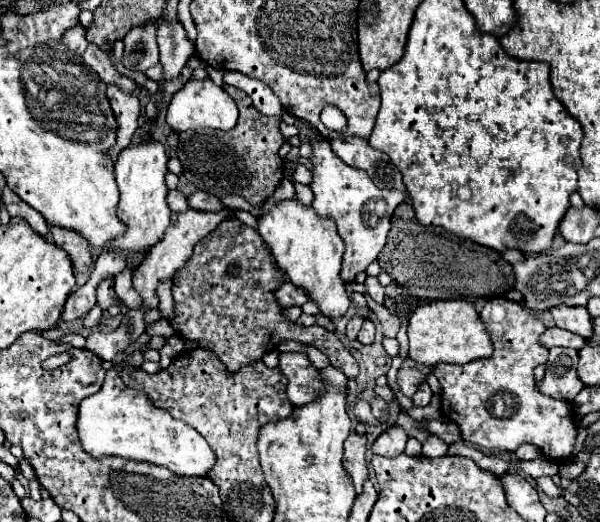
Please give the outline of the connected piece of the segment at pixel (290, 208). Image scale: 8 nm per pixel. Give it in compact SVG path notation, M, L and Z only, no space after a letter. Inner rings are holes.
M282 200L264 218L260 218L258 232L270 246L278 266L286 272L288 280L294 286L302 288L308 298L318 304L320 314L330 320L346 314L350 298L340 276L344 242L330 218L320 218L318 214L314 214L312 206L304 206L296 200Z

